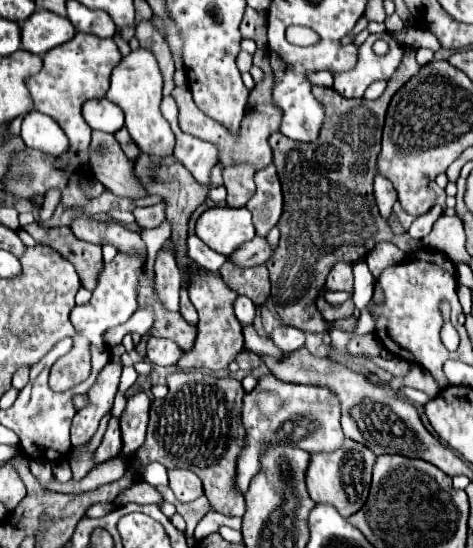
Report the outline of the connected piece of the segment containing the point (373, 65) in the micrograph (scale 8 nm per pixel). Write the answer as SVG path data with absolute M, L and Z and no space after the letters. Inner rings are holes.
M378 33L378 35L370 35L358 49L358 61L354 65L352 71L342 71L342 73L334 73L334 89L342 95L342 97L362 97L366 87L374 81L388 81L392 77L392 73L396 71L398 63L400 63L400 53L402 53L402 45L398 45L398 41L386 33ZM376 39L384 39L390 45L390 51L386 55L376 55L372 51L372 45Z

